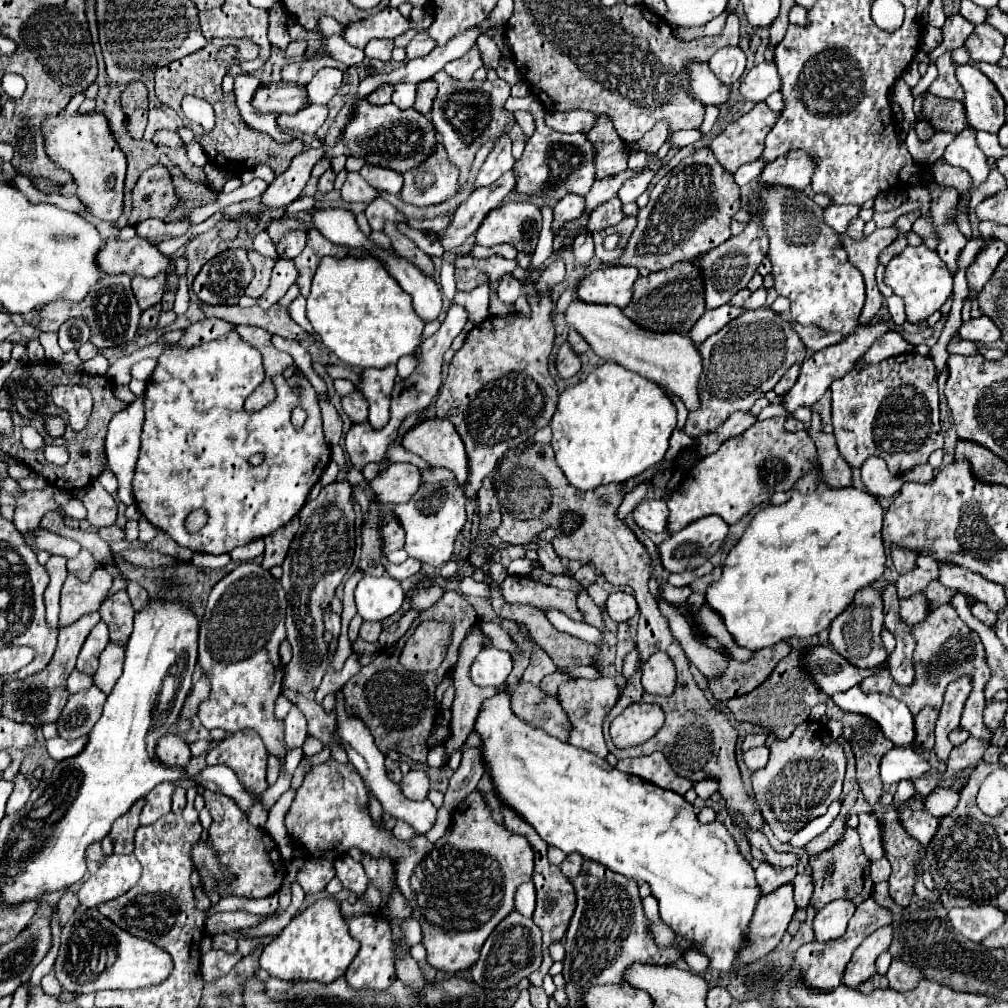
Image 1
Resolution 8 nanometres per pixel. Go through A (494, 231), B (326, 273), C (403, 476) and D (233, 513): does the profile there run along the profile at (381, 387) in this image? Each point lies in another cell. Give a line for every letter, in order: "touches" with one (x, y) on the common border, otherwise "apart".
A: apart
B: touches (378, 367)
C: apart
D: apart

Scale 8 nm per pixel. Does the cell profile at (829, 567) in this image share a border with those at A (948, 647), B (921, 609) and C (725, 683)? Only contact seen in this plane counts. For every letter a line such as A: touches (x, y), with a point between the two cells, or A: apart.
A: apart
B: apart
C: touches (770, 645)

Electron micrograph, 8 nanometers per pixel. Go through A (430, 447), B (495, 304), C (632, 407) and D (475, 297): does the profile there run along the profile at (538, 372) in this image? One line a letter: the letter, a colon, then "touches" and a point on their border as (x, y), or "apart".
A: touches (461, 441)
B: touches (502, 315)
C: touches (555, 409)
D: touches (481, 322)

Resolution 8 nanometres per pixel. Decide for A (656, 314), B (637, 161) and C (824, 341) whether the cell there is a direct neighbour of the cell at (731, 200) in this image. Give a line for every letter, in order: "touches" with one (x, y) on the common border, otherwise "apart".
A: touches (672, 265)
B: apart
C: apart

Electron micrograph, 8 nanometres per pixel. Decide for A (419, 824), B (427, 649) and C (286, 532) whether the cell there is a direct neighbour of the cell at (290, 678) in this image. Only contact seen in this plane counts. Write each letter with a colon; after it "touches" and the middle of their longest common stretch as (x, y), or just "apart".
A: touches (338, 738)
B: apart
C: touches (291, 540)

